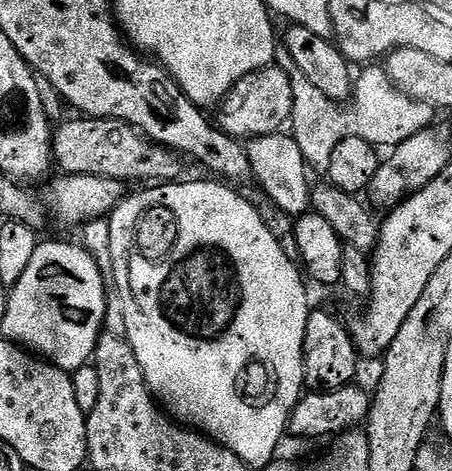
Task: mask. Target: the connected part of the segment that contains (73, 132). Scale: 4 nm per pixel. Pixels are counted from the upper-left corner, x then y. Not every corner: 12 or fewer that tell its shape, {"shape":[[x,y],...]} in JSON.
{"shape":[[117,118],[53,130],[61,174],[169,184],[182,155]]}

